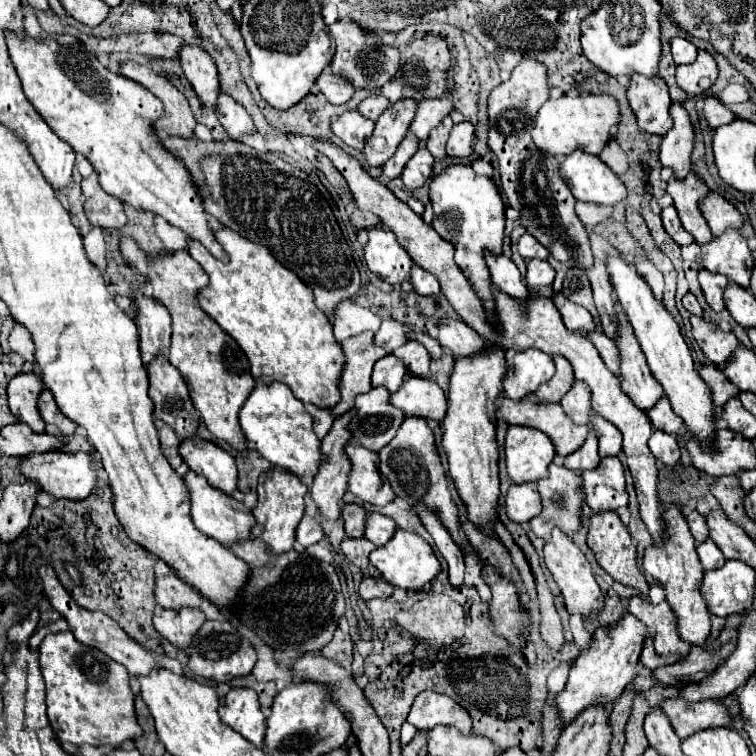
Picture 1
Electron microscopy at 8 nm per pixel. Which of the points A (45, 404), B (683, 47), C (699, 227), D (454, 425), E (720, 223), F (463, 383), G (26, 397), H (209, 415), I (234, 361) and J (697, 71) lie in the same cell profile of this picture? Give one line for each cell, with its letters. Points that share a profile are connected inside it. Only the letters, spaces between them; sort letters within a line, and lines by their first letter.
A
B
C
D F
E
G
H I
J

